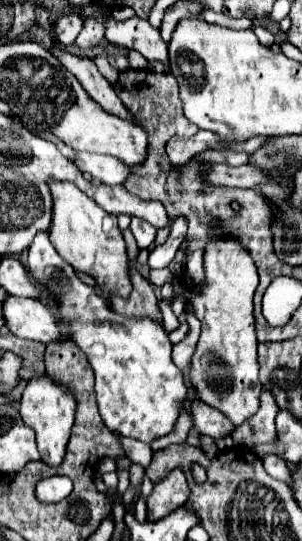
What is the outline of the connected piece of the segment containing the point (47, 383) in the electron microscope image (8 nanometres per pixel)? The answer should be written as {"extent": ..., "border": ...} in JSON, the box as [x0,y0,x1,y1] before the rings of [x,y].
{"extent":[19,376,75,464],"border":[[[49,376],[33,378],[33,380],[29,380],[27,388],[23,390],[19,414],[21,414],[23,424],[35,430],[41,460],[47,464],[57,464],[59,460],[63,460],[63,454],[65,454],[65,448],[69,442],[69,434],[71,434],[71,426],[73,426],[73,418],[75,418],[73,394],[69,394],[63,386],[55,384]]]}

